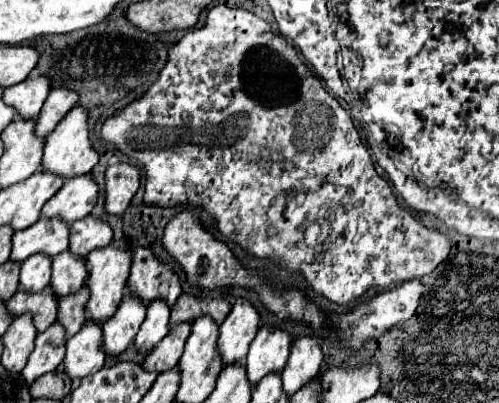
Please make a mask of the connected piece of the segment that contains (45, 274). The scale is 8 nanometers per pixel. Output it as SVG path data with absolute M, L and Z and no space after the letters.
M31 255L21 263L21 289L41 291L49 285L51 279L51 257L49 255Z

